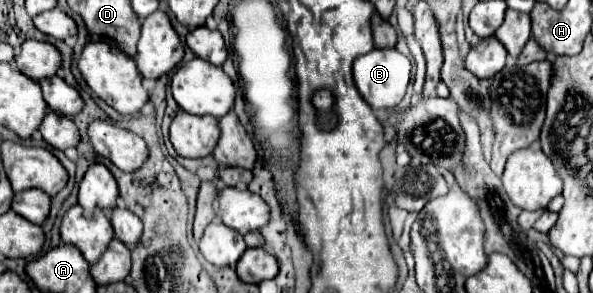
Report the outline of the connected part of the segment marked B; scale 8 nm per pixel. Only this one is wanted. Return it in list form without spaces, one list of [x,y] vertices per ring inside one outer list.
[[[373,49],[359,55],[353,63],[353,79],[361,97],[371,105],[371,109],[395,109],[405,97],[411,75],[411,61],[397,49]]]

